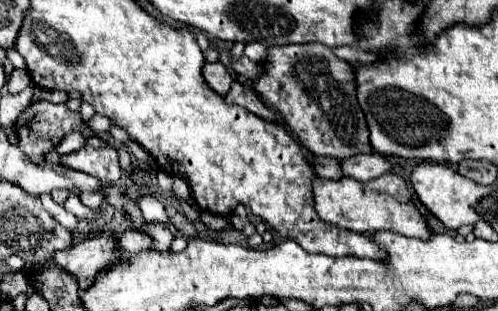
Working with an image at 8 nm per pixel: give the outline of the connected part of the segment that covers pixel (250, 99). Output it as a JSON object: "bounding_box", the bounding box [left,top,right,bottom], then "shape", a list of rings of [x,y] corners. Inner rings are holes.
{"bounding_box":[224,83,276,121],"shape":[[[232,83],[232,87],[230,87],[230,91],[228,91],[228,95],[224,97],[224,101],[228,103],[228,105],[240,105],[240,107],[244,107],[244,109],[248,109],[250,113],[254,113],[254,115],[258,115],[260,119],[266,119],[266,121],[274,121],[276,119],[276,113],[272,111],[272,109],[268,109],[262,101],[260,101],[260,97],[252,91],[252,89],[246,89],[242,83]]]}

